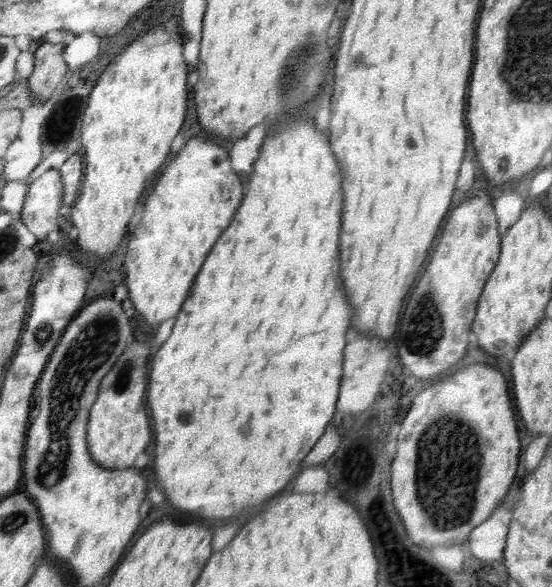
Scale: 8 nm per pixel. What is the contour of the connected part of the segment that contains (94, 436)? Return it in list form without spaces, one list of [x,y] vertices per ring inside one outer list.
[[[133,342],[127,346],[127,350],[119,356],[117,364],[113,366],[113,370],[101,380],[99,386],[99,398],[95,400],[93,408],[91,408],[91,416],[89,416],[89,426],[86,430],[87,446],[90,450],[92,459],[103,468],[109,469],[127,469],[131,468],[137,456],[145,451],[149,440],[151,440],[151,424],[149,424],[149,415],[147,415],[146,392],[149,370],[147,370],[147,362],[149,360],[149,346],[145,342]]]

